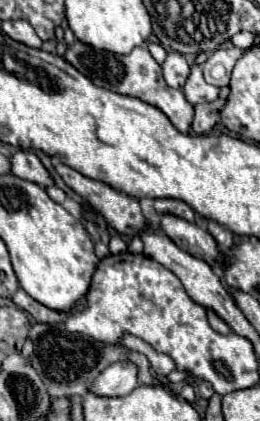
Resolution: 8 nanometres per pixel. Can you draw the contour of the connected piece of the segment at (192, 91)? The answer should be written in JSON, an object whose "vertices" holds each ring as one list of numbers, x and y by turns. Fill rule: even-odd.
{"vertices":[[192,64,192,72,184,84,184,94,188,98,190,104,204,104,204,102,212,102,218,98,220,94,220,88,214,88,212,84,208,84,204,78,202,78,202,70,200,66]]}

